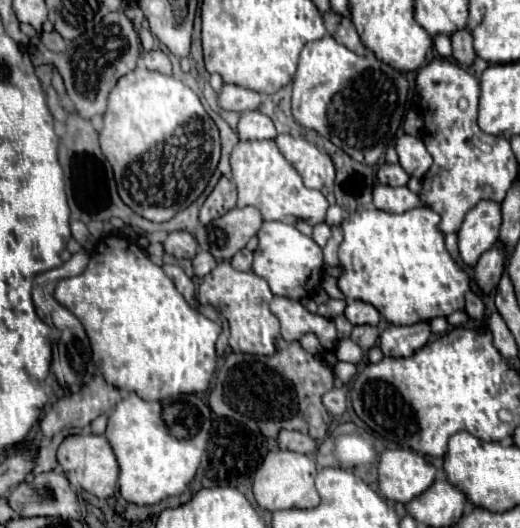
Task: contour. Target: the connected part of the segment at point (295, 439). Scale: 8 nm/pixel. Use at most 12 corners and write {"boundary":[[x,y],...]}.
{"boundary":[[300,431],[278,433],[280,449],[306,453],[316,451],[316,441]]}

